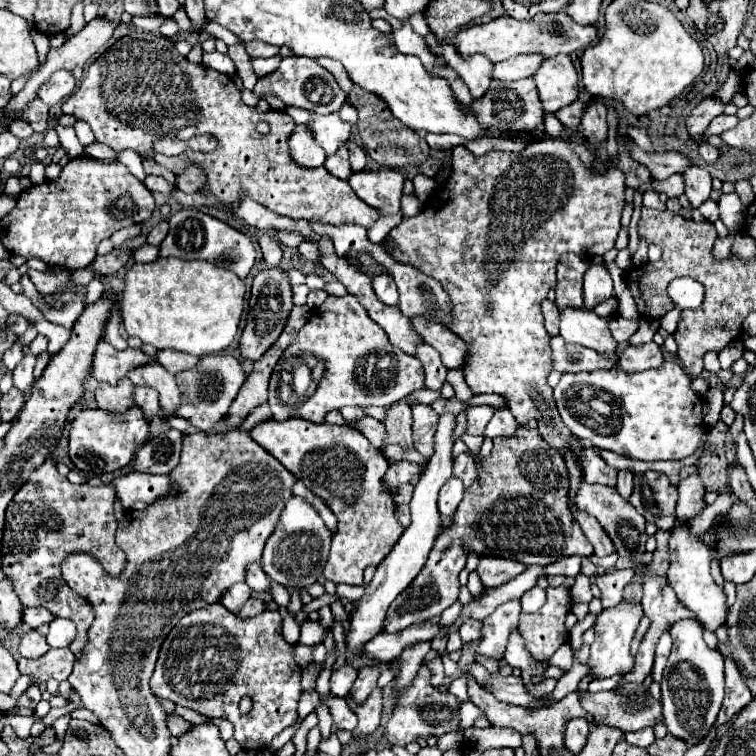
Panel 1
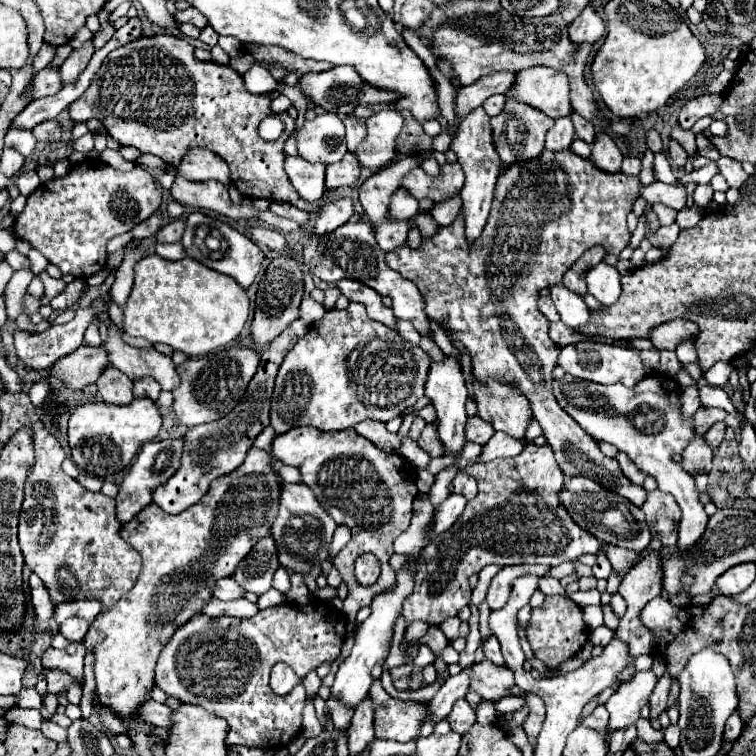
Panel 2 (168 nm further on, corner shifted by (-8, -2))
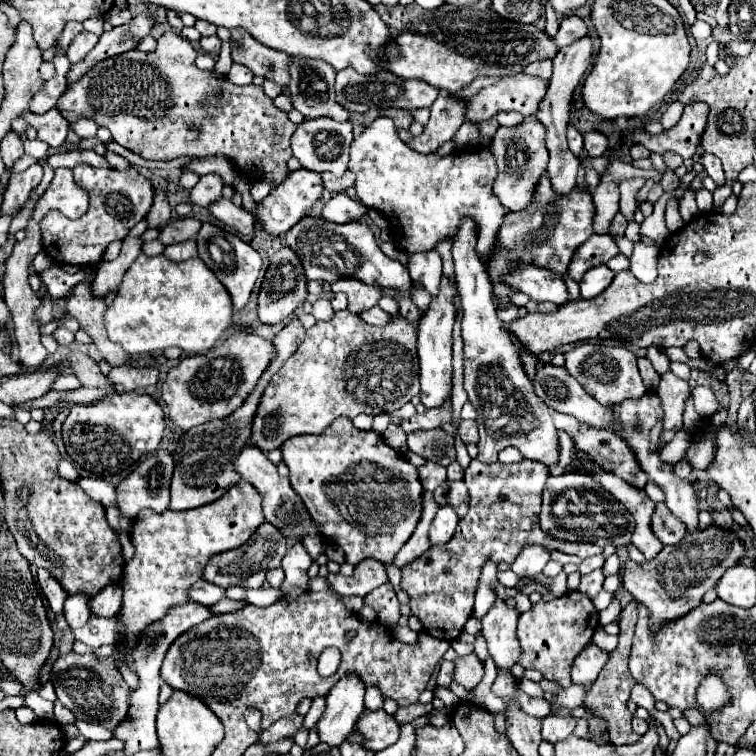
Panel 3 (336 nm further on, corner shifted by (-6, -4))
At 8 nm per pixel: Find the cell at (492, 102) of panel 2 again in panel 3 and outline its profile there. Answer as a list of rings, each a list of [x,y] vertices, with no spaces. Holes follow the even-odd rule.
[[[499,113],[499,115],[495,115],[495,119],[505,127],[513,127],[513,125],[523,123],[525,117],[521,113]]]

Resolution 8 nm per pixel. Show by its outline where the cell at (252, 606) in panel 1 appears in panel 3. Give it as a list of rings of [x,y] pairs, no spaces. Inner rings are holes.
[[[181,603],[181,605],[173,605],[167,615],[157,621],[157,623],[151,623],[147,629],[143,629],[137,637],[137,645],[133,647],[131,651],[131,665],[133,665],[133,671],[137,673],[139,677],[139,687],[137,689],[129,689],[129,713],[127,717],[115,727],[113,735],[117,739],[121,739],[125,743],[123,747],[123,753],[125,755],[133,755],[137,751],[143,751],[143,749],[149,749],[149,747],[155,747],[159,741],[157,741],[157,731],[155,731],[155,715],[159,711],[159,687],[161,687],[161,675],[159,675],[159,669],[161,669],[161,663],[163,663],[163,657],[167,653],[167,649],[171,647],[171,643],[185,631],[189,631],[191,627],[203,623],[205,619],[213,617],[213,613],[207,609],[207,607],[201,607],[197,603]]]

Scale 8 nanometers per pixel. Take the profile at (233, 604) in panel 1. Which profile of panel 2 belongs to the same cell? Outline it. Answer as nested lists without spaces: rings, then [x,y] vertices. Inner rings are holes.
[[[225,577],[223,581],[219,581],[219,585],[215,585],[215,593],[213,593],[213,597],[223,599],[223,601],[241,599],[243,595],[245,595],[245,589],[233,577]]]

